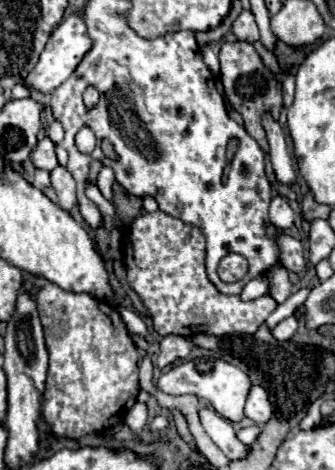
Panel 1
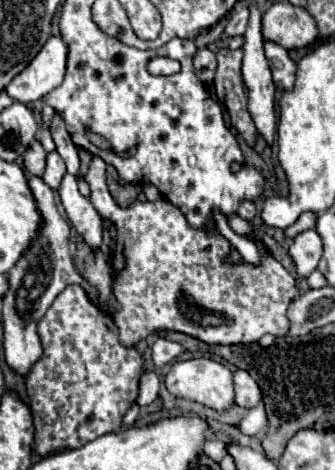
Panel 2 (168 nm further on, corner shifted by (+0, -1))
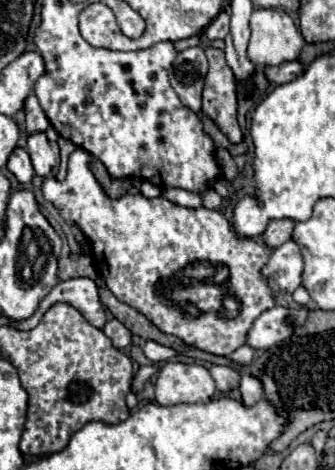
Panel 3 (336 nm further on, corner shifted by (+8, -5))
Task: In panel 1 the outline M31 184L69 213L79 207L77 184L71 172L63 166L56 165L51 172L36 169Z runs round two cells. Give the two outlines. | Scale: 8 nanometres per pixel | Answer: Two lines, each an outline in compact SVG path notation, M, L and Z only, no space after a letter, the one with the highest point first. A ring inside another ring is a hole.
M56 165L50 172L52 187L57 194L58 206L69 213L79 207L77 198L77 184L67 168Z
M36 169L31 184L35 186L35 188L38 188L38 190L41 190L52 202L57 203L57 194L52 187L50 172Z

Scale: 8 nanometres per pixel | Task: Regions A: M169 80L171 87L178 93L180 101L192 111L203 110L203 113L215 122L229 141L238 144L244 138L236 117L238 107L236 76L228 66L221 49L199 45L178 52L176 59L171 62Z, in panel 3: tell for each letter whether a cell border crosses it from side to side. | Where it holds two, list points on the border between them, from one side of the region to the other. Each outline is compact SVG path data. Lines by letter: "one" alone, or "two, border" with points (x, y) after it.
A: two, border (204, 47), (208, 70), (202, 85), (201, 109)

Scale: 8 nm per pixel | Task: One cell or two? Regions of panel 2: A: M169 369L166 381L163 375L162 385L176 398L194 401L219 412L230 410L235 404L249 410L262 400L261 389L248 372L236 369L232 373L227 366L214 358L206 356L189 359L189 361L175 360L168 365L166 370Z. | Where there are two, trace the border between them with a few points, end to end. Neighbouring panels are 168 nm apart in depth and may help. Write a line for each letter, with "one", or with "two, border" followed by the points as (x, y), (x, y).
A: two, border (233, 373), (232, 383), (235, 403)

